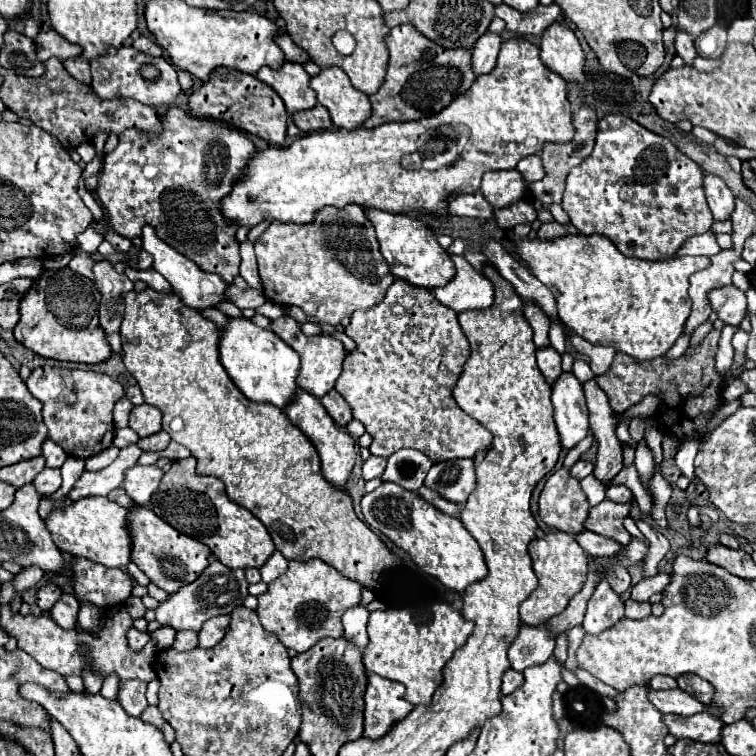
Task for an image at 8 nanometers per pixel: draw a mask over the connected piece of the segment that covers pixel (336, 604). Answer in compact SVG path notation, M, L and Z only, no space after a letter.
M319 558L307 562L289 562L289 570L273 580L265 594L259 598L257 616L267 632L277 634L277 638L297 652L305 652L315 646L321 638L341 638L343 626L341 616L347 608L361 604L363 586L343 578L337 570Z

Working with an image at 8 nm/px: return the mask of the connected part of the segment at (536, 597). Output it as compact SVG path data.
M549 532L541 538L535 538L529 544L529 554L533 560L533 570L539 580L539 588L521 604L521 620L525 624L543 624L551 616L563 612L567 602L583 588L587 580L587 552L565 532Z

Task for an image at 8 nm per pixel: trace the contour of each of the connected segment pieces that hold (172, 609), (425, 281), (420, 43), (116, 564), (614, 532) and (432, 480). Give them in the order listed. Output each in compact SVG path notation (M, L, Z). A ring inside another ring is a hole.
M219 560L211 562L205 572L191 584L181 586L175 594L169 594L167 600L159 602L155 614L157 614L157 622L161 626L171 626L173 630L195 630L199 632L201 626L217 616L217 614L231 614L233 608L243 606L243 600L247 596L247 580L245 580L245 572L243 570L231 570L225 564L221 564Z
M365 208L365 214L375 226L379 250L383 258L387 260L395 278L407 280L413 286L437 288L437 286L445 286L455 276L455 266L453 266L451 256L439 246L435 232L427 228L423 220L411 218L407 214L381 212L377 208Z
M411 24L393 28L385 42L389 50L389 66L381 88L369 96L373 114L371 120L365 120L363 128L367 130L385 122L411 122L429 118L447 108L453 98L469 90L469 86L475 82L475 74L469 62L471 50L467 48L445 50L421 36Z
M103 496L93 498L81 498L71 502L69 506L55 508L45 520L45 526L49 534L53 536L53 542L57 544L59 552L69 556L81 556L91 562L99 562L107 568L125 568L131 560L131 542L127 532L127 508L121 508L119 504L111 502Z
M601 502L599 506L589 510L589 516L585 520L585 530L597 532L605 538L617 540L619 544L627 544L629 532L623 526L623 520L629 516L631 504L615 504L615 502Z
M461 458L433 464L425 478L425 486L451 502L465 504L465 500L477 486L473 460Z

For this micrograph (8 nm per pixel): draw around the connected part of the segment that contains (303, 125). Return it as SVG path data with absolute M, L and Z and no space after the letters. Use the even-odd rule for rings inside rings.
M321 104L307 108L305 112L297 112L297 116L291 116L295 126L301 132L315 132L315 130L329 130L333 126L327 108L323 108Z

